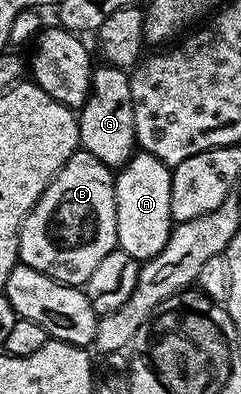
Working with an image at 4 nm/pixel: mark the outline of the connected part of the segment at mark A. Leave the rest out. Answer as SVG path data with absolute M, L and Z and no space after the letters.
M139 151L114 174L115 210L117 211L118 248L142 263L156 257L169 239L171 219L171 169L161 159Z

